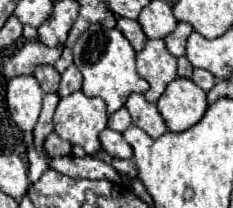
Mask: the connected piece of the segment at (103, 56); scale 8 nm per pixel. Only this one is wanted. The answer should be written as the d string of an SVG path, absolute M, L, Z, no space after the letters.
M90 25L80 39L76 41L74 49L74 65L84 75L84 95L86 97L100 97L108 105L108 113L118 111L124 107L130 93L146 93L148 83L136 73L136 51L132 49L130 41L122 35L118 27L104 27L104 25Z

